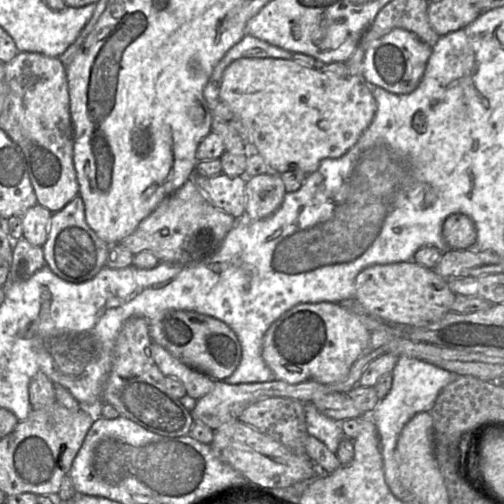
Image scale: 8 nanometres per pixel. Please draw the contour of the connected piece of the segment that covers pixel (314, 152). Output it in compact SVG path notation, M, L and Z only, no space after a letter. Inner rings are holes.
M242 58L224 71L219 97L247 128L253 152L261 155L276 174L300 170L309 175L324 159L336 159L349 151L375 117L377 103L363 77L337 77L295 61L274 58Z

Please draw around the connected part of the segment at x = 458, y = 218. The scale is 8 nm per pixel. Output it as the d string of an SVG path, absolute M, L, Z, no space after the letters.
M455 213L444 220L442 236L451 249L467 250L474 246L477 231L470 217L462 213Z

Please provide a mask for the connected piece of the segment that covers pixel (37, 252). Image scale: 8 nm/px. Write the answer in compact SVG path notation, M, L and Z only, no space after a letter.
M21 238L15 243L8 283L26 281L45 265L43 248L34 246Z

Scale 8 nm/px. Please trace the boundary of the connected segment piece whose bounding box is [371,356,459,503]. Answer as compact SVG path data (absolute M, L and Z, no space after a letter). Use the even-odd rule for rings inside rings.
M408 356L399 357L392 370L393 382L388 394L379 401L371 417L376 425L383 459L384 479L392 494L409 503L409 493L403 488L395 460L397 439L405 424L419 412L430 412L441 390L459 375L426 361Z

